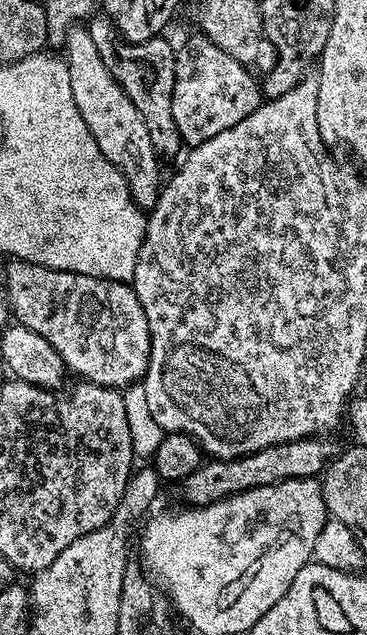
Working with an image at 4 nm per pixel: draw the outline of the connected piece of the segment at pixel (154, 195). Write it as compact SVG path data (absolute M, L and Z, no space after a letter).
M77 26L69 30L62 45L62 55L70 70L70 90L74 93L74 106L78 106L78 114L82 114L82 122L90 126L90 134L94 134L98 150L102 150L102 154L106 154L106 158L110 158L110 162L114 162L126 178L137 206L150 210L158 202L162 191L161 161L150 142L142 114L138 114L134 102L126 98L126 90L118 86L114 74L106 70L106 62L102 62L87 27Z

